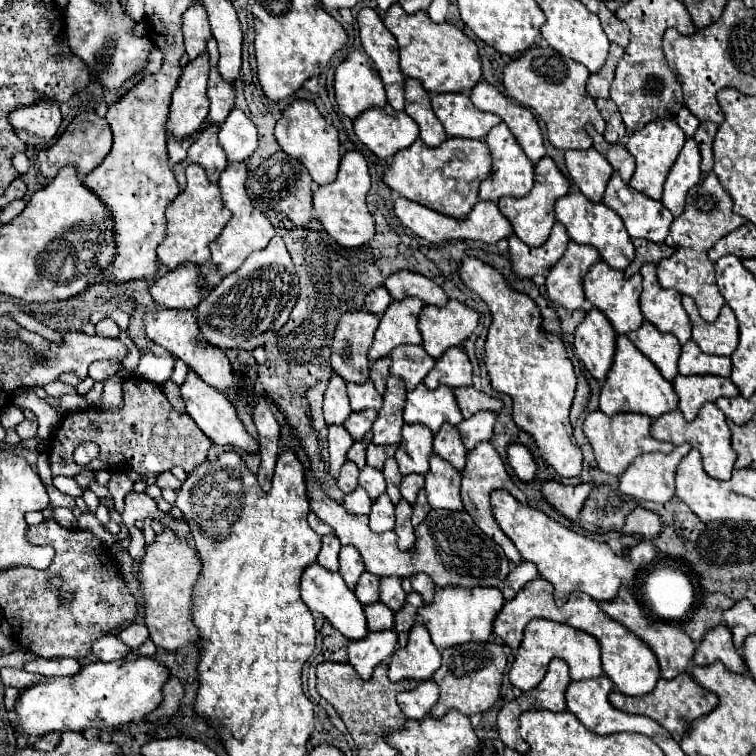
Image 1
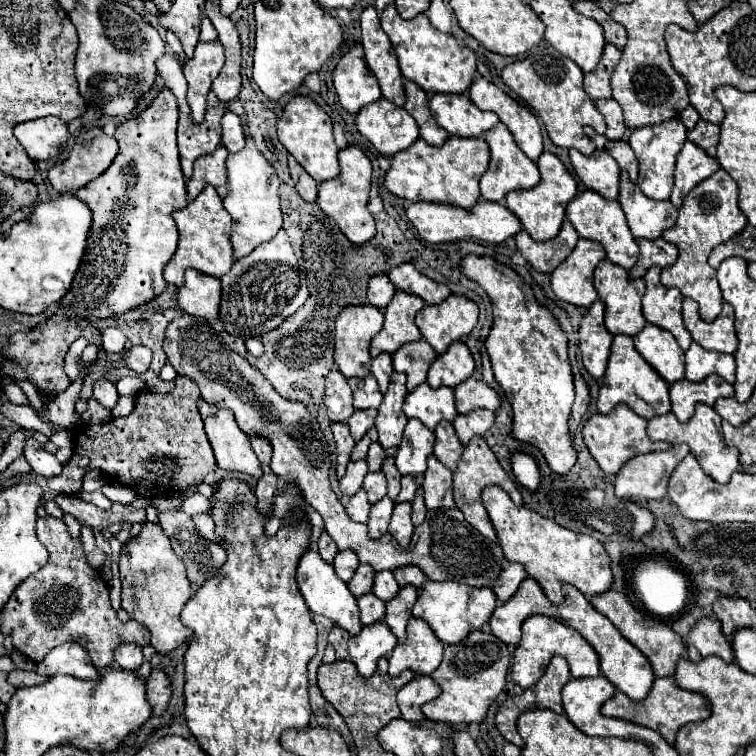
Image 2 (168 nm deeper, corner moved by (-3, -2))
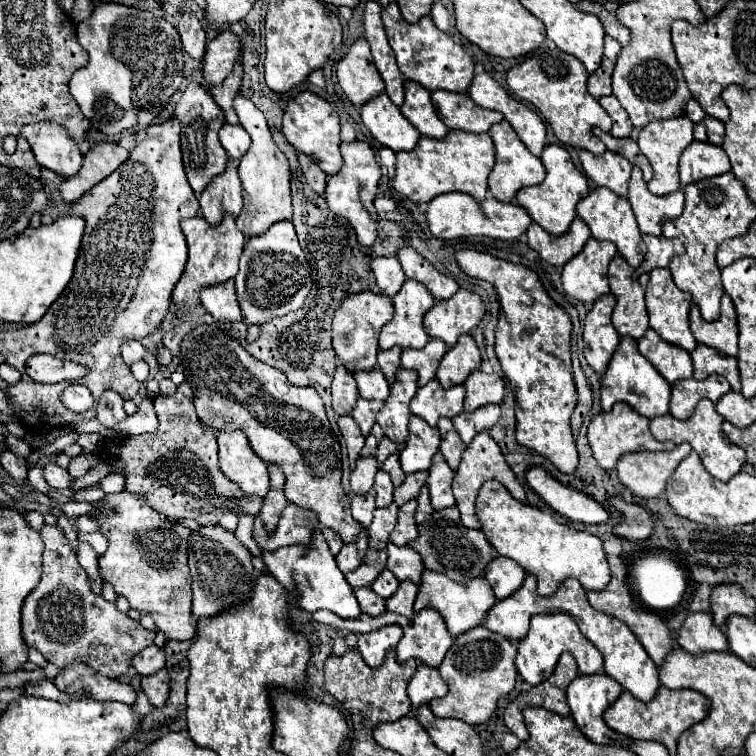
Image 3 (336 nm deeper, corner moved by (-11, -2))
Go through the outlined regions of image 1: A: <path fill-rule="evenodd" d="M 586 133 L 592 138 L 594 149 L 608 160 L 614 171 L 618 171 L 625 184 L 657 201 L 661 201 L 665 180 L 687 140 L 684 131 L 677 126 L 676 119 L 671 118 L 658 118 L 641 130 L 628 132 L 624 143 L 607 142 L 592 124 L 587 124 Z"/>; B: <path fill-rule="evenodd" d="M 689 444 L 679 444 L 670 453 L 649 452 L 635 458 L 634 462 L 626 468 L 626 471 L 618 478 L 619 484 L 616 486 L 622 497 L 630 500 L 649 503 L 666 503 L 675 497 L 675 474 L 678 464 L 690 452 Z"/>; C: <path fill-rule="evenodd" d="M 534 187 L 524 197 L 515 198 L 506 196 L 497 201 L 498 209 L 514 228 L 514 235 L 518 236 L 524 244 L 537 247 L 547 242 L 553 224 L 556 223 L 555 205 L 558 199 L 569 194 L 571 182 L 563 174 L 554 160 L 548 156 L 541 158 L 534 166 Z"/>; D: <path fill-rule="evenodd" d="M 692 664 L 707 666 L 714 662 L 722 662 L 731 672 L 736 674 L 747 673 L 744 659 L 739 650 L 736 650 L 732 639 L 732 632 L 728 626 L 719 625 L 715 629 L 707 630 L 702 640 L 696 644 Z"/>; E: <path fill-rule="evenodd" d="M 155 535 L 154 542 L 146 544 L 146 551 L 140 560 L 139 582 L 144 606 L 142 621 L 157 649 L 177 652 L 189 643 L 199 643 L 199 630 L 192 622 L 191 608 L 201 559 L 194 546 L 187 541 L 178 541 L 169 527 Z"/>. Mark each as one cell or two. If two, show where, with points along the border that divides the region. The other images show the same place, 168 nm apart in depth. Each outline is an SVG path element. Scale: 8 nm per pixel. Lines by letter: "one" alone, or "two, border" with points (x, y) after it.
A: two, border (624, 143), (625, 149), (634, 159), (633, 174), (629, 179), (629, 183)
B: one
C: one
D: one
E: one

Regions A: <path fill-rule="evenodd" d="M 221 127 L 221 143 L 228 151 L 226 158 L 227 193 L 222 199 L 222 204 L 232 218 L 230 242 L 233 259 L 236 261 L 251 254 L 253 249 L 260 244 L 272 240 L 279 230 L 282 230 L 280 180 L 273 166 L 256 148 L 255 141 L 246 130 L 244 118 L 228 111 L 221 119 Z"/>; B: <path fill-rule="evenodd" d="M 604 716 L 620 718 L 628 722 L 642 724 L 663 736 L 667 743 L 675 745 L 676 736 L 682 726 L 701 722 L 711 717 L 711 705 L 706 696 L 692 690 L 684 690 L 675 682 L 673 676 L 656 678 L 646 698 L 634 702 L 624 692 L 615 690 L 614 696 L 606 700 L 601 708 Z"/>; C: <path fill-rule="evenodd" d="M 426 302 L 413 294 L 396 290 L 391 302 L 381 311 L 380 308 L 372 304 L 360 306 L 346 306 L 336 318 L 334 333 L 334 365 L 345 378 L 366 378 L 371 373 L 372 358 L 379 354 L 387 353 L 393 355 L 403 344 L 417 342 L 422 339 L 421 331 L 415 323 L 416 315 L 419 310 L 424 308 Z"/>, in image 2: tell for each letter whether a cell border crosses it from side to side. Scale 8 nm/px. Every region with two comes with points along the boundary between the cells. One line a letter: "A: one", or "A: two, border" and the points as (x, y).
A: two, border (247, 130), (245, 132), (247, 139), (243, 147), (238, 151), (228, 153)
B: one
C: two, border (384, 311), (382, 326), (369, 343), (369, 354), (372, 357)

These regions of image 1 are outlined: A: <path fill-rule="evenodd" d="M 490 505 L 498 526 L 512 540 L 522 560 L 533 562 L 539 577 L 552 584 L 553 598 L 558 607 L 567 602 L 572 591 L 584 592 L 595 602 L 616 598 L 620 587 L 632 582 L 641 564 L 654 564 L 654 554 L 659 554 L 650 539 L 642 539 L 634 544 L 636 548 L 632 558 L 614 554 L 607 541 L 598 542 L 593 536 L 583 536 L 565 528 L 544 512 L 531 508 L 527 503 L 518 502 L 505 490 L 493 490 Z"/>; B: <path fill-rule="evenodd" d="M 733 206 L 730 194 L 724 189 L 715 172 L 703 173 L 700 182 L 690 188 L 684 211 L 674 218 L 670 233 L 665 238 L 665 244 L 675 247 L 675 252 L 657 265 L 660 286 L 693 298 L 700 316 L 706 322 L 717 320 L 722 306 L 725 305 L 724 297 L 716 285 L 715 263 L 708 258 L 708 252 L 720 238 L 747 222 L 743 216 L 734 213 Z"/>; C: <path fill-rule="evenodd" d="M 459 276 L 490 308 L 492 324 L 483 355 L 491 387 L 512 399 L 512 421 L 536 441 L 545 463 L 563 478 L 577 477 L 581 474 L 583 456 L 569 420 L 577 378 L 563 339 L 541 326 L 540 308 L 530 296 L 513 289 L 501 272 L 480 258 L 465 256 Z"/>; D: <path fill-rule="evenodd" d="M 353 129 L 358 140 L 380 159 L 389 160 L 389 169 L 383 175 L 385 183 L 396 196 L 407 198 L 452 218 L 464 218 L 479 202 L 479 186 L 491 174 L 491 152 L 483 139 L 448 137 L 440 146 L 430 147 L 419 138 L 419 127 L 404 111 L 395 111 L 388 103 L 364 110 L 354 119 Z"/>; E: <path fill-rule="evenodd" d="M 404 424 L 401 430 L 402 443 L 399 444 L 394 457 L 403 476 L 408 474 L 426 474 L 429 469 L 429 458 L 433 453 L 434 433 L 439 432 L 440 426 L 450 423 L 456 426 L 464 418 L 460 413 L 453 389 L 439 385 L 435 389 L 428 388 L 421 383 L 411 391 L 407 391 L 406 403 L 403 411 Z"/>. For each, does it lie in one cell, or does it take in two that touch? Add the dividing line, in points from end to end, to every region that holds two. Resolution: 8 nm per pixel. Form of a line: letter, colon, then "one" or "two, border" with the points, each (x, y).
A: one
B: one
C: one
D: two, border (418, 136), (411, 144), (400, 149), (389, 160)
E: two, border (405, 423), (422, 423), (433, 433)

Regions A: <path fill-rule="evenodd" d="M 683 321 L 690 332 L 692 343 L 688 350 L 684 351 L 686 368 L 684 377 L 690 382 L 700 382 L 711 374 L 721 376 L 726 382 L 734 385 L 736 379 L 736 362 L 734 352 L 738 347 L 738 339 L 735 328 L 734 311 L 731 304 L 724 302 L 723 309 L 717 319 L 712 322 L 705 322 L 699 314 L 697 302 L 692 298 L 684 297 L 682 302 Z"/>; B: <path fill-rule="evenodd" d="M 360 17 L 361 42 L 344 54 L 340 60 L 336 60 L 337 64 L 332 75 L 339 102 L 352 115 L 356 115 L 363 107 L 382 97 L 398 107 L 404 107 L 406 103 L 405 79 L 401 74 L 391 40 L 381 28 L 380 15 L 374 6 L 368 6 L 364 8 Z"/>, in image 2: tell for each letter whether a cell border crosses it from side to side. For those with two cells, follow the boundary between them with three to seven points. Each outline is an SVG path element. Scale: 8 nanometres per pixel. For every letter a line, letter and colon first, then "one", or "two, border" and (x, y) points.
A: two, border (692, 341), (696, 341), (706, 349), (733, 355)
B: two, border (360, 42), (366, 66), (375, 76), (382, 96)

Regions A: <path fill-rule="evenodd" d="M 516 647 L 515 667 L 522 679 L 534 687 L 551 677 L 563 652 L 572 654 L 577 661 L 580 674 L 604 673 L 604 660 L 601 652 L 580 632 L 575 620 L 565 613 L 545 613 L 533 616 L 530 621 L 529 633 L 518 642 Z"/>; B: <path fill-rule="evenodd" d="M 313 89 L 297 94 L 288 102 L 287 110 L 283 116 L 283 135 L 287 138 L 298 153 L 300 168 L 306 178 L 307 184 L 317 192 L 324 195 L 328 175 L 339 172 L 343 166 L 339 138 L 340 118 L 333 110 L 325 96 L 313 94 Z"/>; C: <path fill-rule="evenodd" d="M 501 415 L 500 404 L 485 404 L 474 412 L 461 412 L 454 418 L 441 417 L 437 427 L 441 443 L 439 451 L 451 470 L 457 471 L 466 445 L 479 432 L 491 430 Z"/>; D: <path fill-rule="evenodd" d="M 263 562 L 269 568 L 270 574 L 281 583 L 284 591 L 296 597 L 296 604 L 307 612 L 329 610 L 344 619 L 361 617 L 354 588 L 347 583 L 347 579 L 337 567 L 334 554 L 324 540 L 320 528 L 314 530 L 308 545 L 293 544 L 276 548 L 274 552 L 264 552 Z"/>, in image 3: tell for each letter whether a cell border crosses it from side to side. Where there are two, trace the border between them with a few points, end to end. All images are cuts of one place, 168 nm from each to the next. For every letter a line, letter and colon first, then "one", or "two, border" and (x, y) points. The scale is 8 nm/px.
A: one
B: two, border (298, 153), (306, 153), (328, 174)
C: two, border (452, 419), (452, 425), (465, 445)
D: one

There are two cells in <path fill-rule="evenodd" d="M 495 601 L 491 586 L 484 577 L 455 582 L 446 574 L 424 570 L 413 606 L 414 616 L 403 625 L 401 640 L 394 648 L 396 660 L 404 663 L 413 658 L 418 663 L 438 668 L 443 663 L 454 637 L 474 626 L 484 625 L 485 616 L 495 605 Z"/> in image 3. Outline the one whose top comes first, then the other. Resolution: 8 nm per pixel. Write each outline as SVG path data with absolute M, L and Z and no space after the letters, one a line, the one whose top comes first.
M424 570L418 585L417 597L414 602L414 613L432 608L442 614L447 631L451 637L457 637L471 630L474 626L484 625L485 616L489 609L495 605L495 596L487 579L484 577L473 578L464 582L455 582L446 574Z
M432 608L423 609L414 613L402 629L401 640L394 648L397 661L404 663L413 658L432 668L443 663L454 637L447 631L442 614Z

